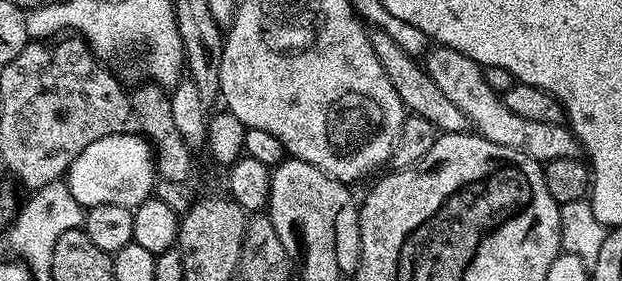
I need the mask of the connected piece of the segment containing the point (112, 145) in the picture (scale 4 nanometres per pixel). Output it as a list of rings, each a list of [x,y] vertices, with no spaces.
[[[140,134],[101,136],[76,156],[65,181],[73,200],[81,207],[121,204],[134,208],[152,197],[157,181],[155,159],[151,143]]]

